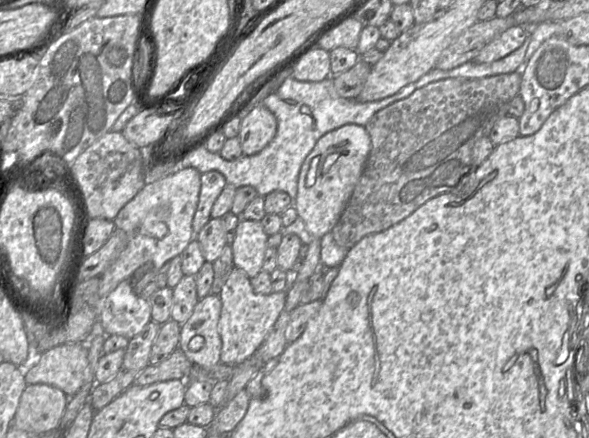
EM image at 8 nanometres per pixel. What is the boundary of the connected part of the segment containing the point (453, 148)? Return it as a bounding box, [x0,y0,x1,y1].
[331,71,520,249]

